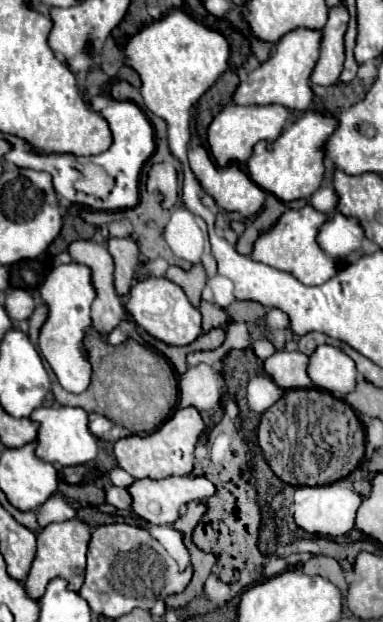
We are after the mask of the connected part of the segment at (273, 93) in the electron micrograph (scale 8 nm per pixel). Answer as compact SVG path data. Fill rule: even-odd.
M302 29L290 31L276 43L276 51L268 61L264 61L258 69L254 69L244 83L238 85L234 93L234 101L240 105L268 105L280 103L294 113L302 113L312 107L314 91L312 91L312 67L320 55L320 31Z

